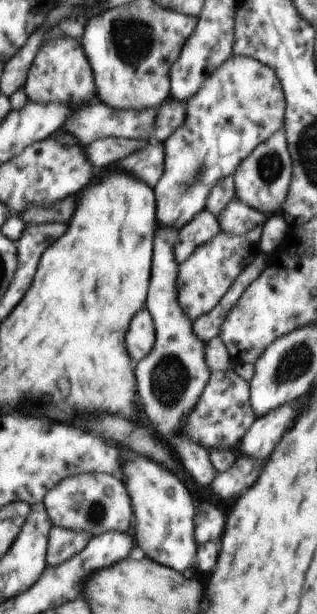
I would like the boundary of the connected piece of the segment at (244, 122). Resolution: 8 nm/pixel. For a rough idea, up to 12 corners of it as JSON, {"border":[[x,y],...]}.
{"border":[[232,56],[165,140],[158,226],[283,129],[276,72]]}

